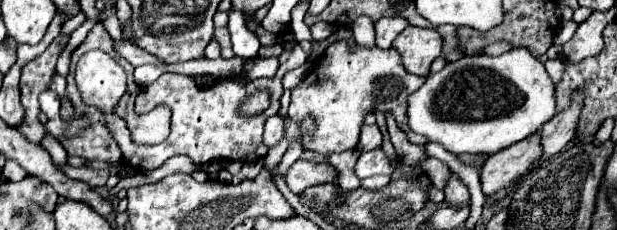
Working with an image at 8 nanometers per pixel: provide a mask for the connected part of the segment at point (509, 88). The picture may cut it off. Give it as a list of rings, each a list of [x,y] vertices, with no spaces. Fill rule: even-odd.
[[[512,49],[498,57],[490,55],[468,55],[460,61],[446,63],[446,67],[438,73],[430,73],[424,85],[408,97],[408,127],[424,135],[430,143],[442,145],[446,151],[460,155],[460,153],[484,153],[492,155],[498,149],[506,149],[512,143],[526,139],[528,135],[536,133],[546,121],[550,121],[556,113],[556,99],[554,99],[554,83],[548,77],[544,65],[534,59],[526,49]]]

